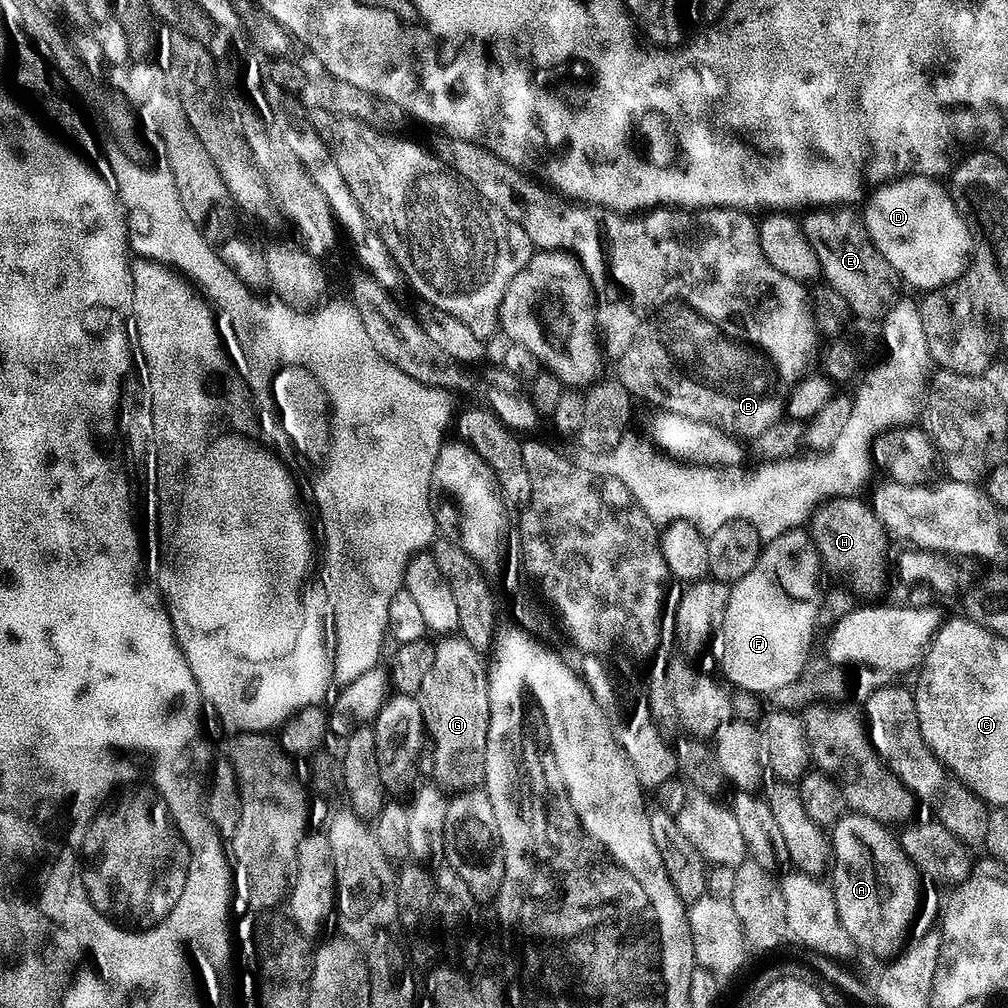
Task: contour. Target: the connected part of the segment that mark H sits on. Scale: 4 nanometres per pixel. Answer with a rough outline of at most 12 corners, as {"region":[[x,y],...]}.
{"region":[[833,496],[806,525],[820,563],[857,597],[890,576],[871,503]]}

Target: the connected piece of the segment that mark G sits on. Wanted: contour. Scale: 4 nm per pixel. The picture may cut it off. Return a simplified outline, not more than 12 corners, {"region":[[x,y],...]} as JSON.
{"region":[[435,641],[418,699],[445,790],[481,783],[490,726],[485,657]]}

